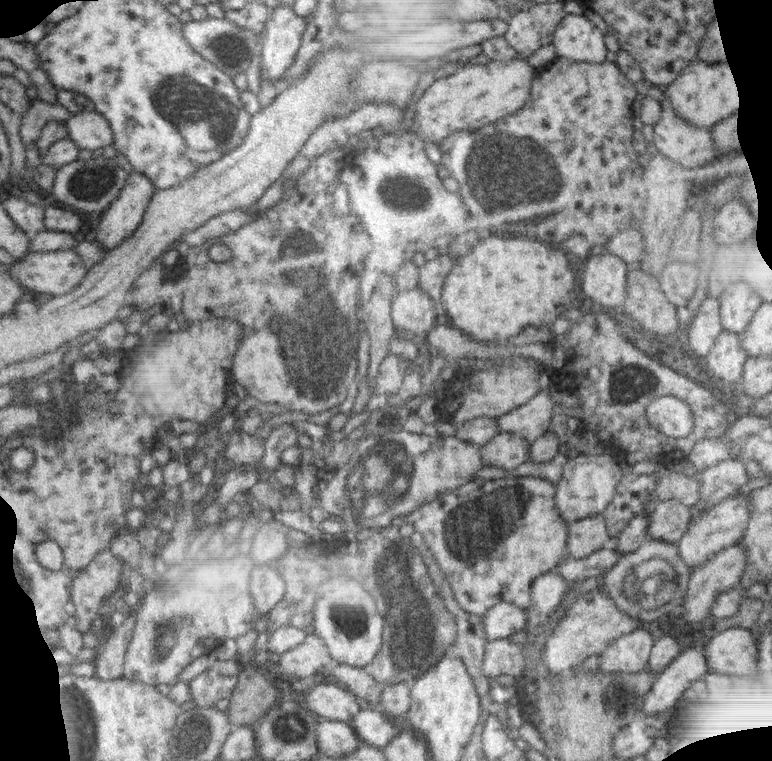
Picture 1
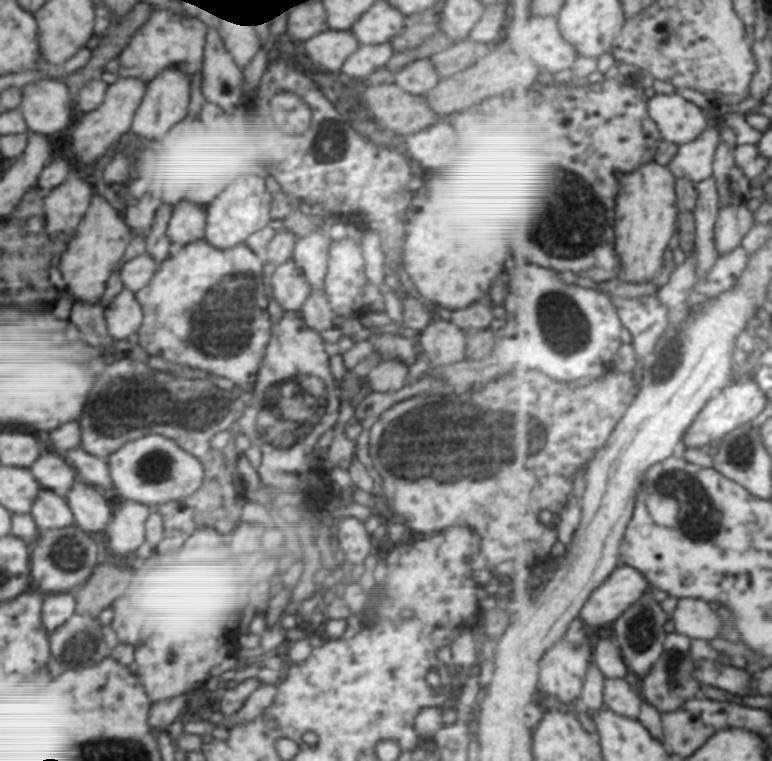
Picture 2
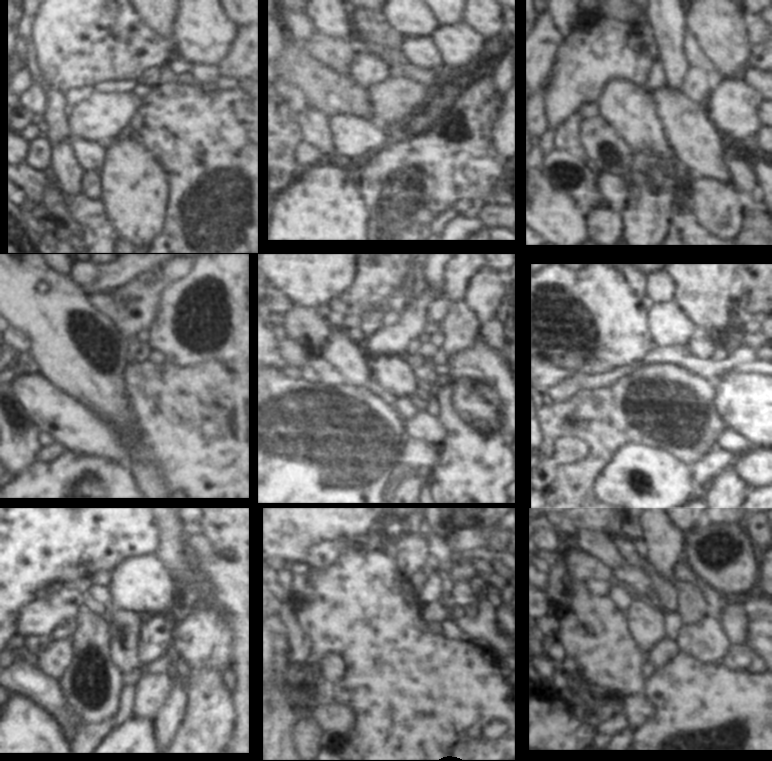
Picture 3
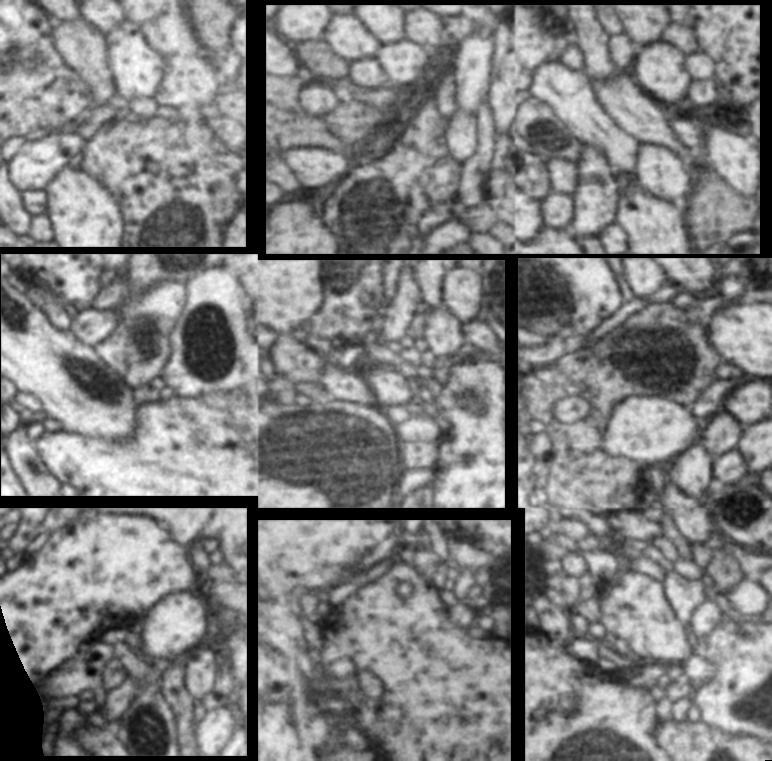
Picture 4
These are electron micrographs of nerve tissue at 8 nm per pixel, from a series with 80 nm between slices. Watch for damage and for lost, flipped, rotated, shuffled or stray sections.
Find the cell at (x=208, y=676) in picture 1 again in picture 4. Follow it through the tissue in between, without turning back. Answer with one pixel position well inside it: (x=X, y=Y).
(x=685, y=596)

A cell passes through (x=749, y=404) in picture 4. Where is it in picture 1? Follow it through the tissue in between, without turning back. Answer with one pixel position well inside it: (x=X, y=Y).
(x=406, y=758)

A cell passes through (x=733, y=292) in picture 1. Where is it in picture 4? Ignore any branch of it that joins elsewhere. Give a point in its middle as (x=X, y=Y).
(x=348, y=36)

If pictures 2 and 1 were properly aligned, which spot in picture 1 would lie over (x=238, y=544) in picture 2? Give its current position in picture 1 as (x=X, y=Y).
(x=258, y=559)

